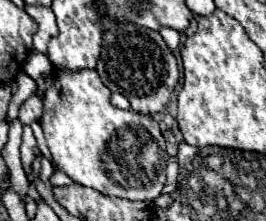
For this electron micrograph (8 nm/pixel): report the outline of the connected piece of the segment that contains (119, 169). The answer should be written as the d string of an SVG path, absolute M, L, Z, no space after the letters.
M96 70L54 72L52 86L44 92L40 126L56 168L76 184L126 200L154 200L162 192L168 154L158 124L152 116L116 108Z

